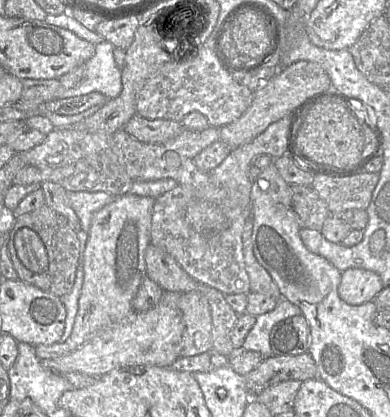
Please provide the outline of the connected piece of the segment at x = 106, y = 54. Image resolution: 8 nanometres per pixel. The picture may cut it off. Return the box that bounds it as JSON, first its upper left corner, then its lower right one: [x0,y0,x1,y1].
[20,41,122,99]

